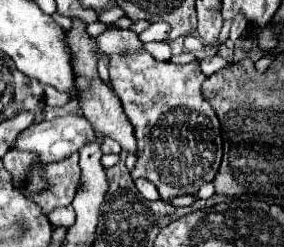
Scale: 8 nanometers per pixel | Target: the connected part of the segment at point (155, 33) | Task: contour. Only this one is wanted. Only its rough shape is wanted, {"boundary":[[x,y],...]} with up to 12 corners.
{"boundary":[[156,22],[138,38],[146,42],[168,40],[170,26]]}

